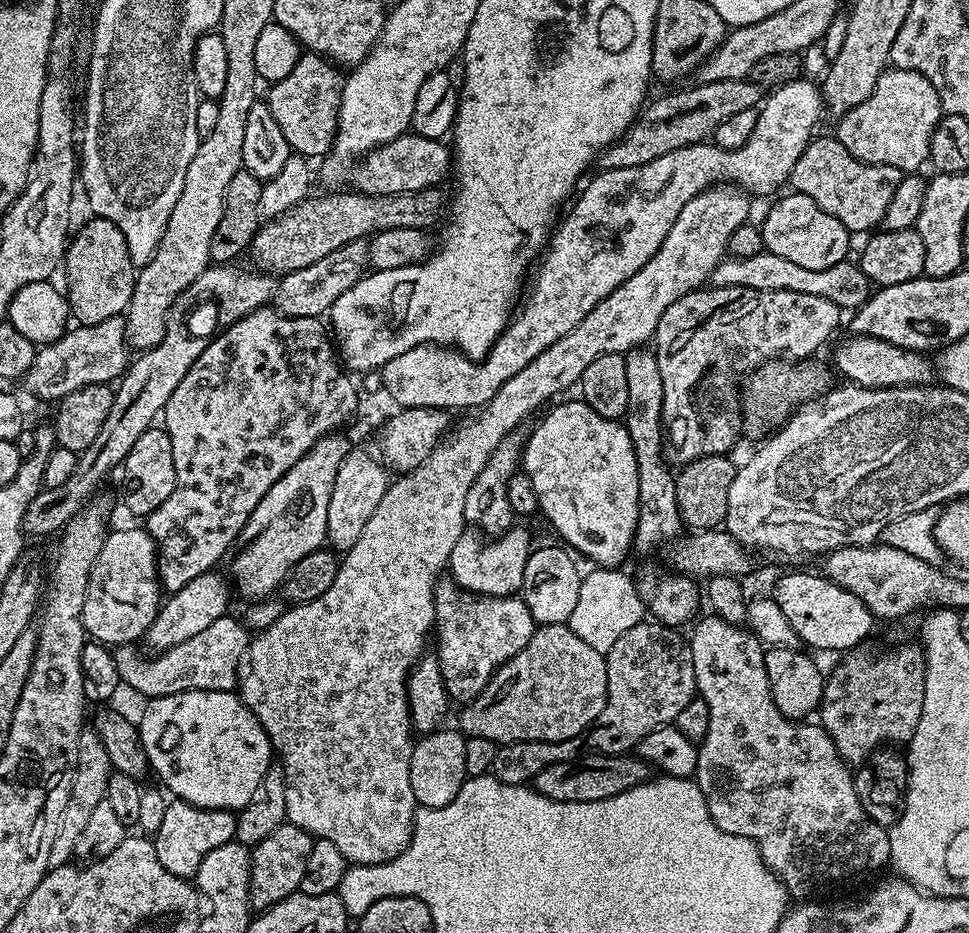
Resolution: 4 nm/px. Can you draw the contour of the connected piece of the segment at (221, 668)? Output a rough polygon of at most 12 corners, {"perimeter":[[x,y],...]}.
{"perimeter":[[229,614],[153,655],[117,647],[144,698],[233,691],[250,632]]}

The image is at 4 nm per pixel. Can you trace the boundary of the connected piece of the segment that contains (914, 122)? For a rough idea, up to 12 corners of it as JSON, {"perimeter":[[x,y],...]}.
{"perimeter":[[889,67],[837,140],[902,174],[928,160],[938,90]]}

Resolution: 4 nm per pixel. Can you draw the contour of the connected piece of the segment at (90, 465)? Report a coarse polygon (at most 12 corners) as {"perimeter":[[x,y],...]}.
{"perimeter":[[170,306],[129,363],[102,429],[23,518],[55,535],[163,411],[209,339]]}

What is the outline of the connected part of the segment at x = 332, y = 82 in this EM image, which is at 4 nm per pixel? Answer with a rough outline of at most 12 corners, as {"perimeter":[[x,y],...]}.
{"perimeter":[[301,55],[266,103],[291,151],[323,158],[340,113],[337,65]]}

